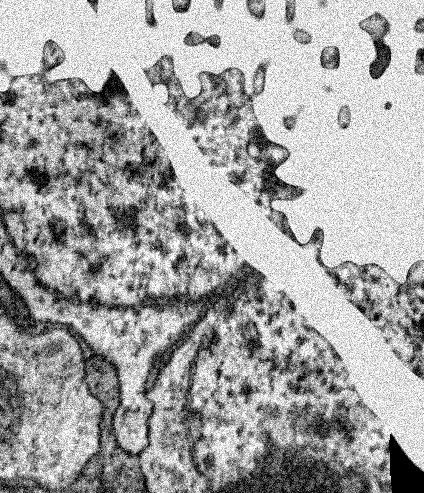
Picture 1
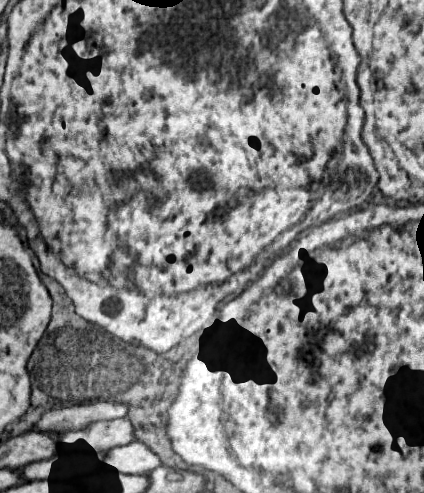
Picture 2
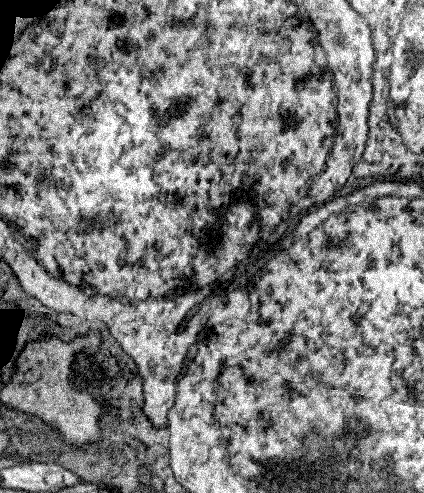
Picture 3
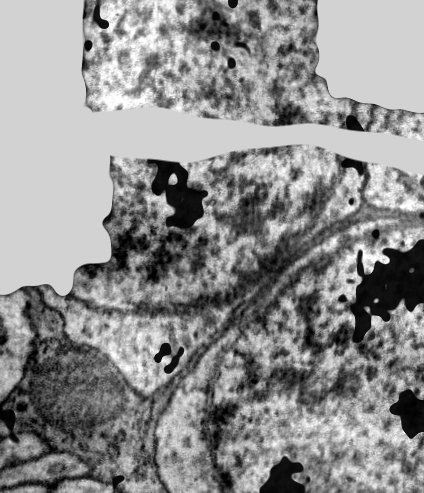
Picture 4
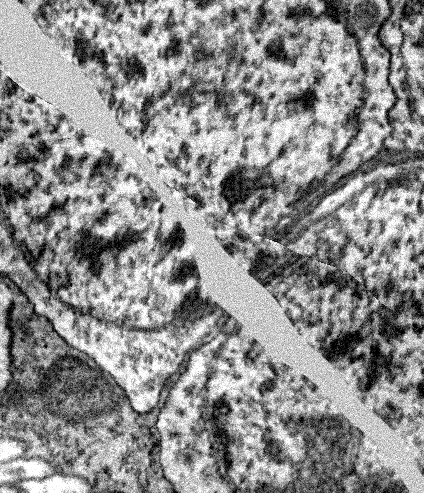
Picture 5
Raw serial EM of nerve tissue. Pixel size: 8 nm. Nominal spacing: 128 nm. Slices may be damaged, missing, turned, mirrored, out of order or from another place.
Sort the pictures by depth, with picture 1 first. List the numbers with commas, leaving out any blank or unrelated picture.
1, 3, 5, 4, 2

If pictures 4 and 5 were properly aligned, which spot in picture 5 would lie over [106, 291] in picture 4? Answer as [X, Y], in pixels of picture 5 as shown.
[99, 299]

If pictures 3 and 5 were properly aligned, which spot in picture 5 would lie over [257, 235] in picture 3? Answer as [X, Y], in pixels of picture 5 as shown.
[267, 223]

